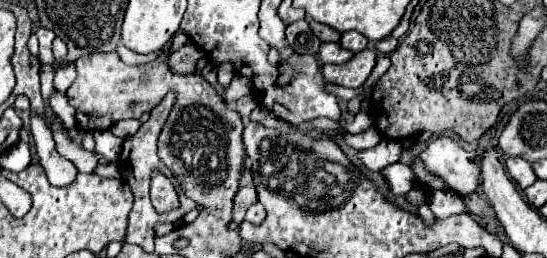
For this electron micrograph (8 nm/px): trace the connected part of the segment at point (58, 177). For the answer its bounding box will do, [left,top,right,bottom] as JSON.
[31,112,77,186]

